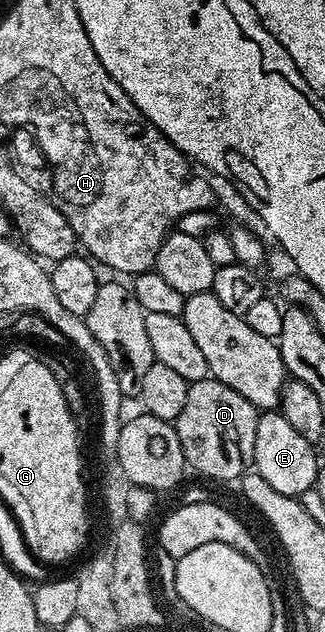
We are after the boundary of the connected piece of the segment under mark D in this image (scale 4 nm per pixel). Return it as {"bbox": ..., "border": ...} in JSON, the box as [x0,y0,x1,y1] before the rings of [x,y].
{"bbox":[174,375,257,482],"border":[[[209,375],[203,381],[191,382],[182,415],[178,415],[174,422],[185,462],[191,468],[193,465],[204,477],[239,482],[252,465],[257,416],[255,405],[238,395],[234,387],[226,387],[226,383],[217,381],[215,377]]]}

